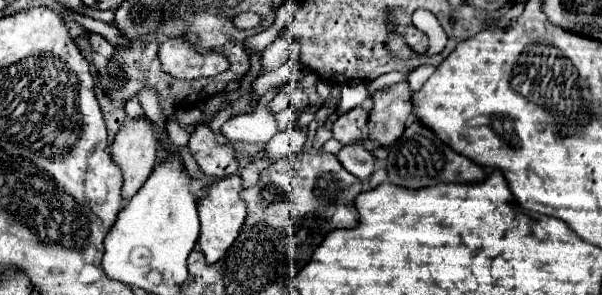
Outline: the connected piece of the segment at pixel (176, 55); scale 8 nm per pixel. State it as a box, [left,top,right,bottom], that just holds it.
[158,37,228,79]

